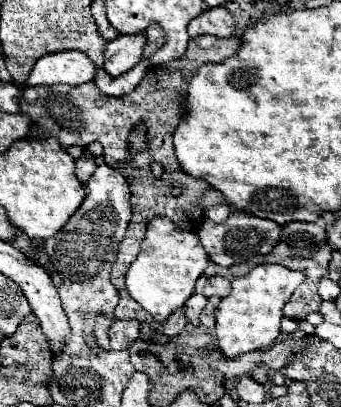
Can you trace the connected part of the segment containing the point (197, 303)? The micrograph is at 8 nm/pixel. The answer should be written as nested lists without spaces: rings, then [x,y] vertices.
[[[191,295],[189,297],[189,301],[185,303],[185,315],[187,315],[191,325],[199,325],[199,315],[201,315],[205,305],[207,305],[207,297],[205,295]]]

